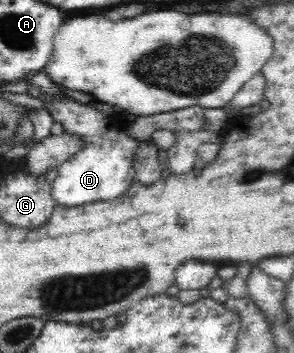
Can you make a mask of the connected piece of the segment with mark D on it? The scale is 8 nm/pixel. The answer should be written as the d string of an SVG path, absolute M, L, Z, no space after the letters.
M69 97L58 98L57 100L47 99L45 101L45 110L54 123L62 125L64 135L77 137L81 141L80 149L76 150L76 153L73 153L57 167L58 175L51 183L52 197L57 204L70 207L94 203L95 201L110 201L126 193L132 187L132 183L137 181L134 157L136 157L136 151L138 151L141 141L128 134L129 121L122 117L121 114L104 114L104 112L98 110L96 106L92 106L90 103L81 103Z

